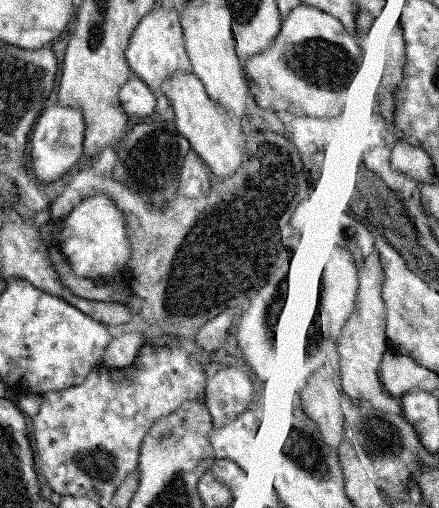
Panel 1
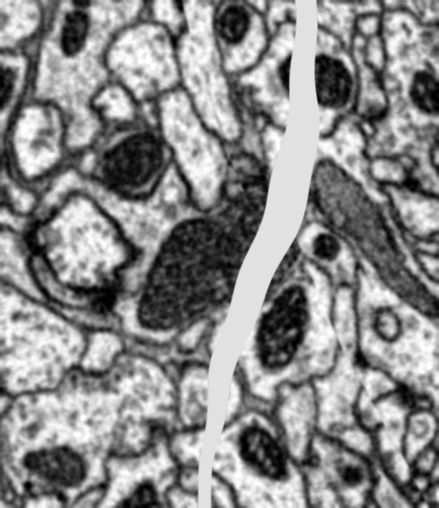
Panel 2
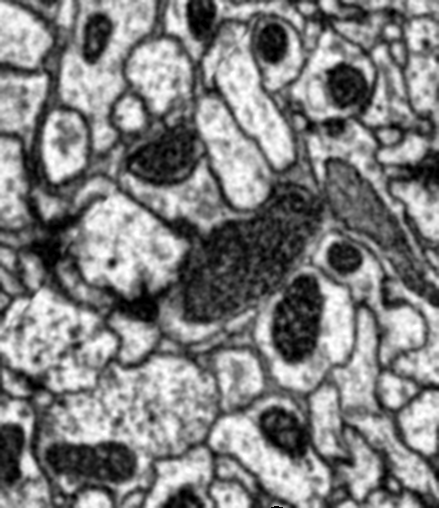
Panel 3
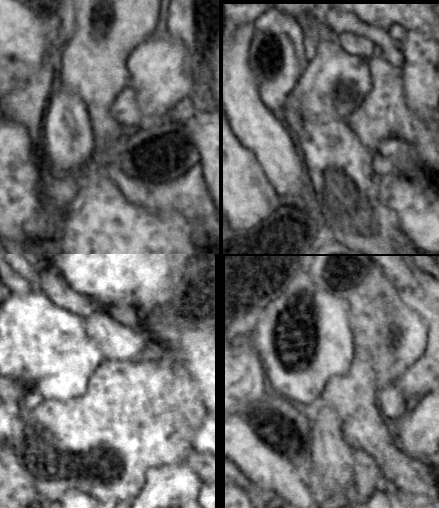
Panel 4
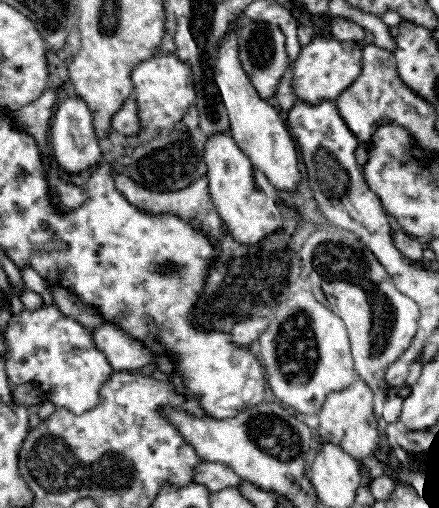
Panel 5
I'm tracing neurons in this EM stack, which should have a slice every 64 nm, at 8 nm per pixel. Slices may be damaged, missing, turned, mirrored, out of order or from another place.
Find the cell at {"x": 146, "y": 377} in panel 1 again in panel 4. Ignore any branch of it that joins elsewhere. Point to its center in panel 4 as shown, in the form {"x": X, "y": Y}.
{"x": 136, "y": 416}

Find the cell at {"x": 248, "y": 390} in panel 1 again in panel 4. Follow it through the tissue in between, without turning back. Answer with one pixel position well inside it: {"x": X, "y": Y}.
{"x": 236, "y": 375}

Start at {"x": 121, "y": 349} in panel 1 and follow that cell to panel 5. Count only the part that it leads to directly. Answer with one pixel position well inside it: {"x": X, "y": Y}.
{"x": 125, "y": 354}

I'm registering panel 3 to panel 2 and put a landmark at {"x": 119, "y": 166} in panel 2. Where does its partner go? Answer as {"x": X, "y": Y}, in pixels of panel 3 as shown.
{"x": 152, "y": 162}

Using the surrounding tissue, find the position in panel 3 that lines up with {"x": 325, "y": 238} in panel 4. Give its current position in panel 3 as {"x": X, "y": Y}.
{"x": 327, "y": 228}

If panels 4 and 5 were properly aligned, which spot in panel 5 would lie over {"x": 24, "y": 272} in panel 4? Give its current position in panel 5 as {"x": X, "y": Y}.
{"x": 34, "y": 284}

